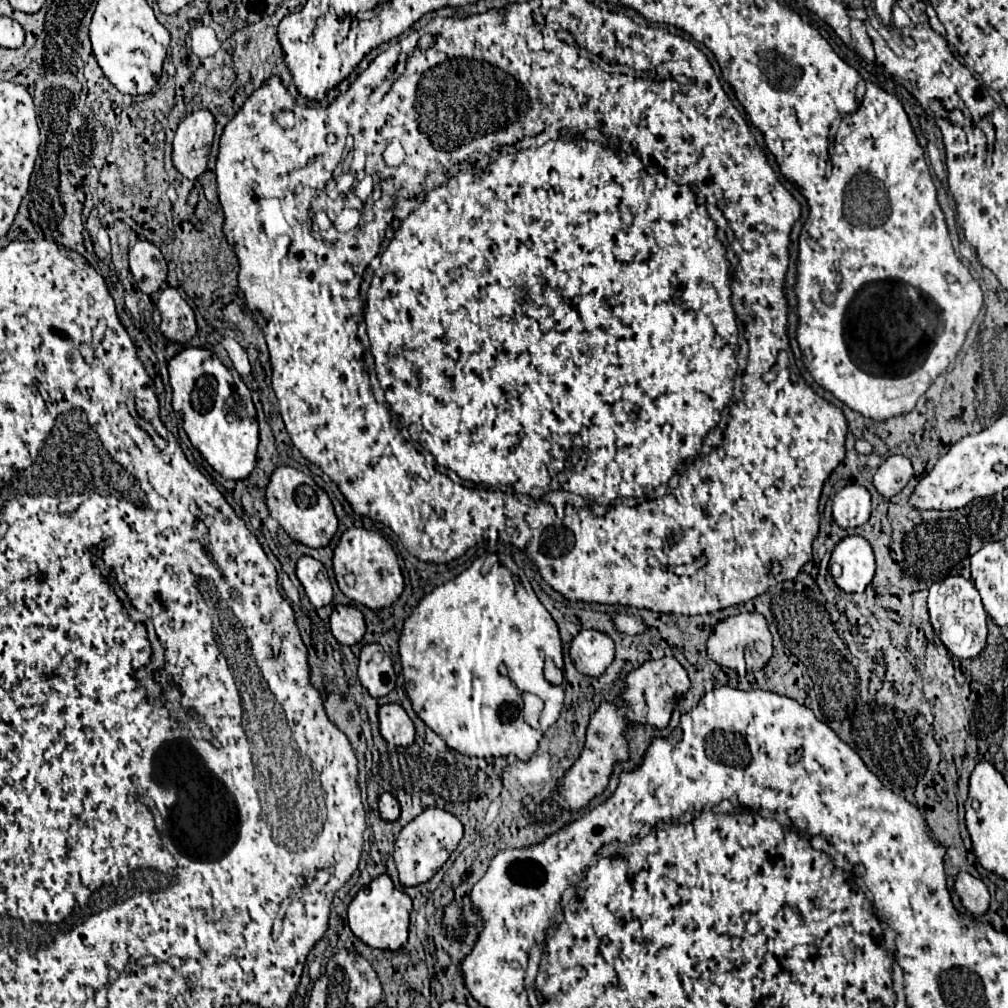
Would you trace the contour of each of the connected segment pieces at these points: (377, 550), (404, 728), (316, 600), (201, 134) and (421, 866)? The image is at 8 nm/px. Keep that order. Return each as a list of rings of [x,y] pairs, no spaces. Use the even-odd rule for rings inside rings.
[[[349,528],[347,532],[341,534],[333,554],[333,570],[341,592],[349,600],[359,602],[371,610],[391,606],[393,602],[399,600],[405,588],[403,574],[391,544],[377,532],[371,532],[365,528]]]
[[[385,704],[379,712],[381,736],[395,746],[409,746],[415,740],[415,726],[399,704]]]
[[[311,556],[299,558],[299,562],[297,562],[297,578],[303,584],[309,600],[311,600],[311,604],[315,608],[327,606],[331,602],[333,588],[331,588],[331,582],[329,582],[327,572],[325,572],[321,562],[317,562]]]
[[[209,110],[189,114],[177,128],[173,140],[173,164],[189,180],[197,180],[207,170],[215,136],[215,118]]]
[[[427,808],[423,814],[419,814],[413,822],[409,822],[397,842],[395,842],[395,866],[399,870],[399,882],[403,886],[417,886],[433,878],[433,874],[447,862],[449,854],[457,848],[459,840],[463,838],[463,824],[459,822],[457,816],[437,810],[437,808]]]

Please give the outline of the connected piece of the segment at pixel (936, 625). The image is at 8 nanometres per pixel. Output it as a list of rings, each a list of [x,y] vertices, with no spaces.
[[[947,576],[929,588],[929,616],[935,634],[957,658],[975,658],[985,648],[987,614],[977,588],[963,576]]]

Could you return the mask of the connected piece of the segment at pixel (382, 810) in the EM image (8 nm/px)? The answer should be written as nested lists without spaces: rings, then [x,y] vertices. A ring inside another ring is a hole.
[[[383,794],[379,798],[379,814],[381,814],[383,820],[397,820],[399,814],[401,814],[397,798],[391,796],[391,794]]]

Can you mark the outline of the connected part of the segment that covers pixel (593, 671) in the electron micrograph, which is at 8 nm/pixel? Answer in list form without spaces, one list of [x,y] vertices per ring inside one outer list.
[[[581,630],[571,642],[571,660],[587,676],[601,676],[613,662],[613,640],[597,630]]]

